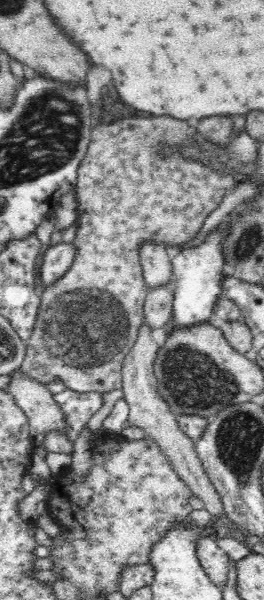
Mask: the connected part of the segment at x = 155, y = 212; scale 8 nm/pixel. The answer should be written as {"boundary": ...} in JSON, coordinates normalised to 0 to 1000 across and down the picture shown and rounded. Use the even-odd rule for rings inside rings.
{"boundary":[[[610,193],[489,195],[489,200],[462,198],[420,210],[352,213],[288,283],[295,367],[280,407],[295,412],[295,423],[220,465],[140,478],[144,523],[117,560],[95,568],[80,618],[163,640],[223,633],[292,653],[390,657],[462,647],[470,597],[511,570],[523,543],[549,535],[542,508],[557,477],[523,425],[534,403],[580,398],[667,420],[674,408],[701,408],[739,397],[780,362],[841,340],[848,325],[898,305],[864,290],[788,283],[754,270],[670,260],[595,268],[587,255],[572,255],[610,235],[667,242],[727,232],[739,222],[746,217],[701,210],[693,200],[625,203]],[[678,210],[708,220],[655,230],[655,223],[678,223]]]}

